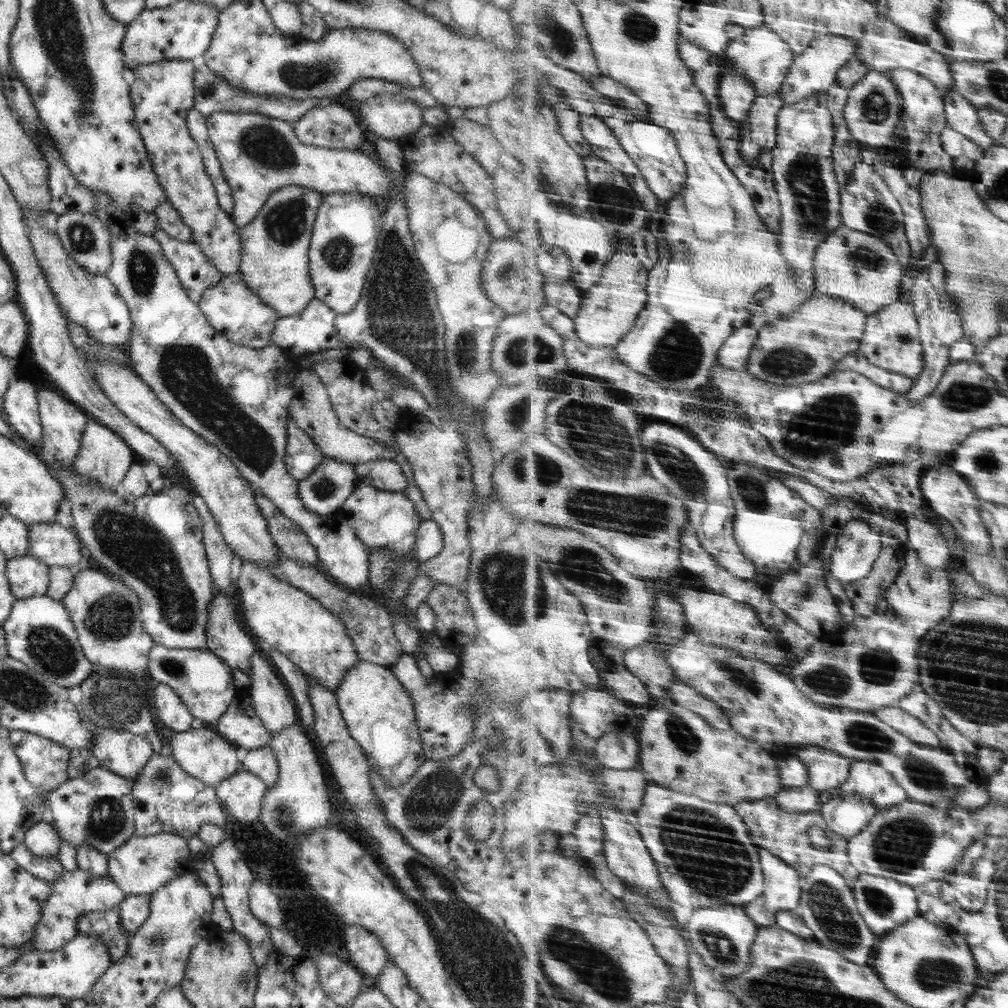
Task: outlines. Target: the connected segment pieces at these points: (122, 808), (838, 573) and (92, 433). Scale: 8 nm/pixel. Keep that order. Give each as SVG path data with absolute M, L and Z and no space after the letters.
M98 766L83 775L70 775L60 786L48 792L48 806L58 837L75 847L90 847L111 854L134 835L135 820L131 783L123 776Z
M852 520L838 535L831 573L845 585L866 578L881 557L882 533L866 520Z
M87 418L82 435L79 454L73 460L73 469L75 474L79 474L86 479L96 480L100 487L105 491L115 491L124 480L130 465L137 461L136 455L132 449L112 430L96 423L91 418Z

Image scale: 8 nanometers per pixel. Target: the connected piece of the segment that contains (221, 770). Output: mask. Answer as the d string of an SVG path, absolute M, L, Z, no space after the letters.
M200 723L200 727L196 729L190 728L186 732L176 732L170 746L176 764L179 764L186 774L201 780L208 786L216 787L222 779L243 770L243 763L236 755L236 747L220 736L212 726Z

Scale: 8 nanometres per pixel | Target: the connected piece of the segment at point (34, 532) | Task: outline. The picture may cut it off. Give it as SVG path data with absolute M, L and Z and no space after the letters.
M59 523L27 525L28 555L49 567L68 567L74 571L88 567L80 539Z

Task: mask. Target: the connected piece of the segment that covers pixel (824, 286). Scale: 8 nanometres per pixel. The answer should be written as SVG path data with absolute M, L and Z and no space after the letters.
M844 225L828 237L816 253L818 292L841 296L871 316L882 311L884 306L898 302L900 294L907 294L907 277L902 262L907 261L900 260L886 240Z

